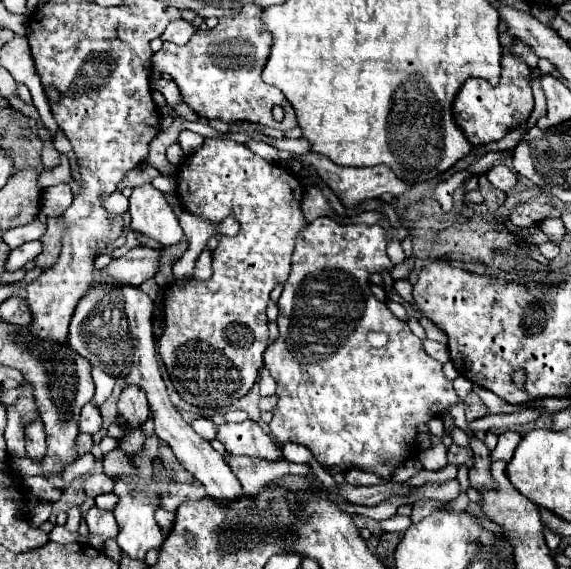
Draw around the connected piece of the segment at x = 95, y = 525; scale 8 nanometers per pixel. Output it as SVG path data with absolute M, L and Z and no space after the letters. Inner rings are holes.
M91 507L85 515L85 523L89 527L89 545L95 549L101 547L107 537L117 537L117 521L111 511Z

